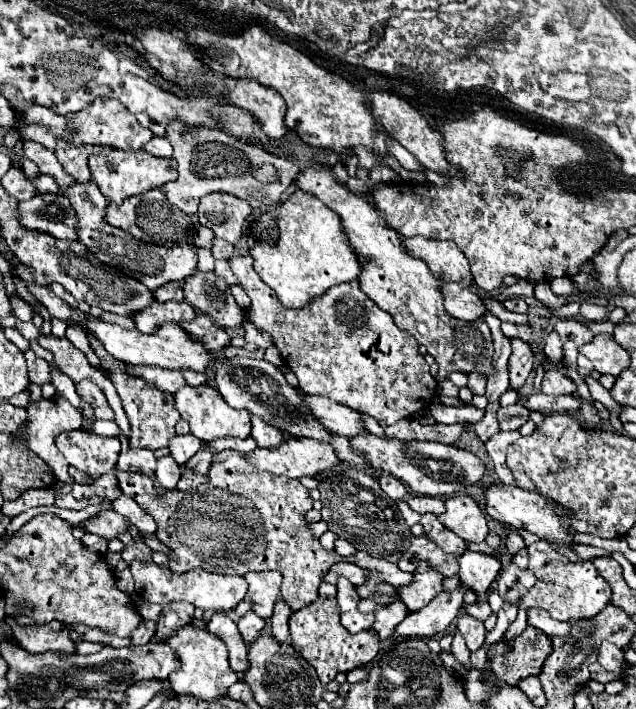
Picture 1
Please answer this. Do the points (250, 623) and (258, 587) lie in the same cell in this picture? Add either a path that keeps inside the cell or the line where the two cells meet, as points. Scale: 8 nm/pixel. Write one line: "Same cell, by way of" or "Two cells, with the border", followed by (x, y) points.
Two cells, with the border (236, 621), (241, 619), (247, 612), (254, 612), (257, 616), (268, 621)

